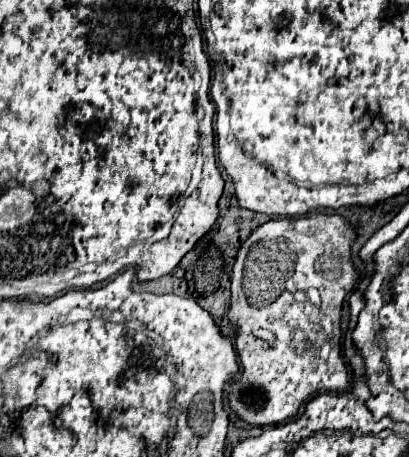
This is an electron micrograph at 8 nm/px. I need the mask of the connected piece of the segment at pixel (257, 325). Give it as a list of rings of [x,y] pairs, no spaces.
[[[311,214],[311,216],[303,216],[303,218],[273,218],[265,224],[261,224],[259,228],[255,228],[251,232],[251,236],[241,244],[233,264],[233,274],[231,274],[231,310],[229,310],[229,320],[233,320],[237,324],[237,340],[235,340],[235,348],[237,348],[237,356],[241,360],[241,372],[239,378],[235,378],[235,384],[231,384],[229,388],[229,404],[231,408],[239,414],[241,420],[247,420],[249,424],[281,424],[287,418],[295,418],[301,410],[301,406],[315,394],[319,392],[347,392],[347,388],[351,386],[349,382],[349,370],[347,364],[341,356],[341,310],[343,310],[343,302],[345,298],[351,294],[351,290],[355,288],[355,284],[359,282],[359,272],[353,266],[351,260],[351,246],[357,240],[357,232],[351,226],[349,220],[345,220],[343,216],[337,214]]]

